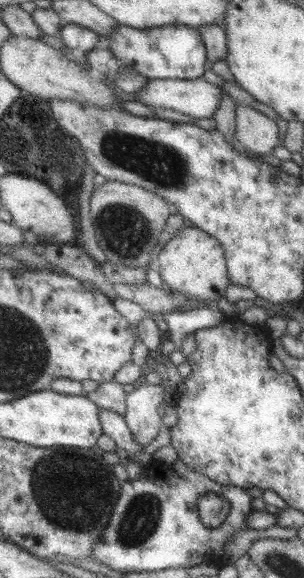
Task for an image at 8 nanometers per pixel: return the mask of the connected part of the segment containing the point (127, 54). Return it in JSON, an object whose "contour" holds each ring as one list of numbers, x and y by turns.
{"contour":[[120,23,120,28,116,29,109,37,103,37,103,46,110,48,113,50,113,53,128,66,133,66,135,70,137,70,140,74,147,76,152,79,180,79,180,80,190,80,194,78,203,78,204,72,206,72,206,44,202,44,203,37,202,33,199,29,195,29,194,27,188,27,185,25,169,25,164,27,152,28,152,29,138,29,133,28]]}

